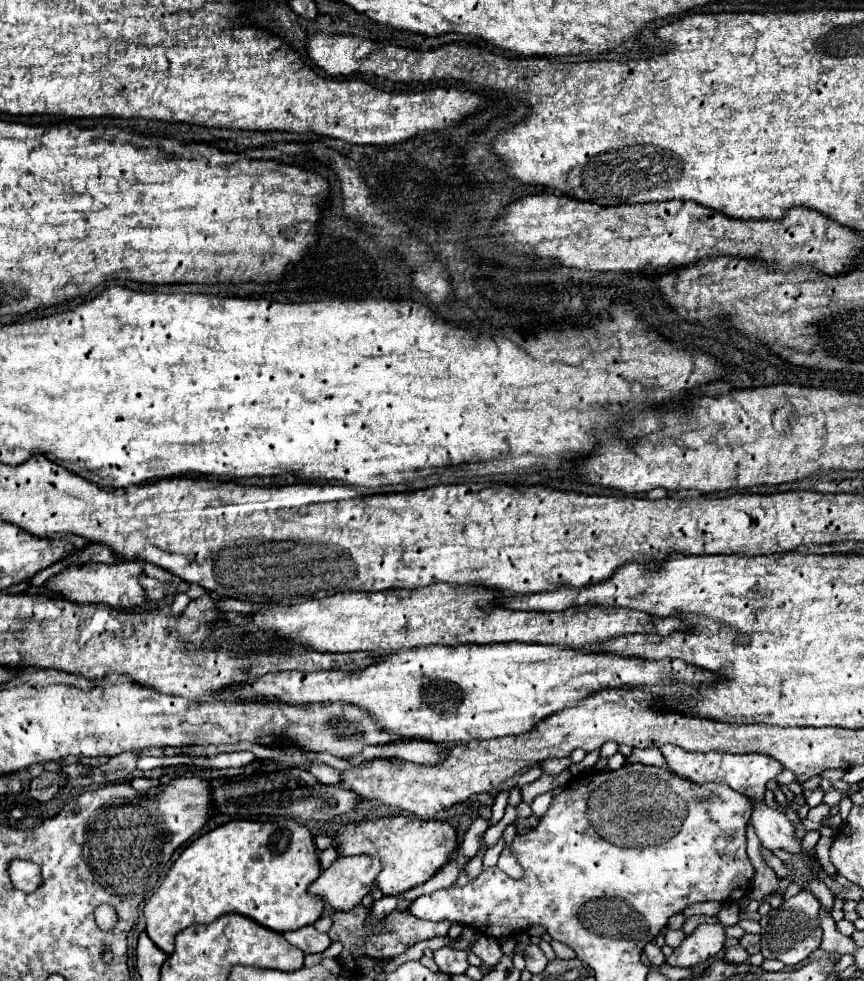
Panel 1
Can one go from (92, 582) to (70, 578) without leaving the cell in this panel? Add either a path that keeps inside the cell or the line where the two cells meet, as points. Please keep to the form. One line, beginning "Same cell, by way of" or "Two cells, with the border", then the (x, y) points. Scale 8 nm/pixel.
Same cell, by way of (91, 580)

